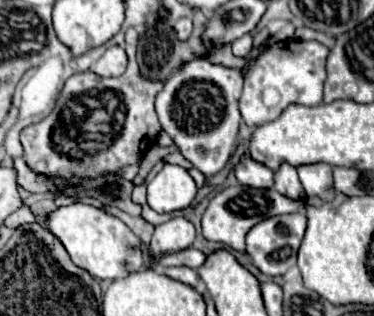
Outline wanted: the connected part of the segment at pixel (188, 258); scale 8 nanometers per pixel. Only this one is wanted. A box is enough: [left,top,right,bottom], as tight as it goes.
[162,247,206,269]

